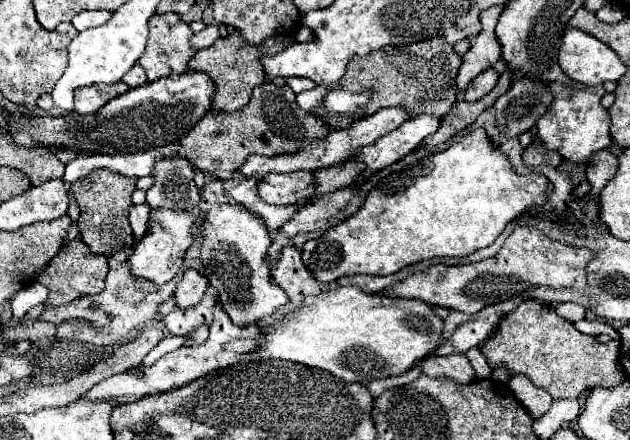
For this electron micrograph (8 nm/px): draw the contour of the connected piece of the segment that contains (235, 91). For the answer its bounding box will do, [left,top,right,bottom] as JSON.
[189,30,295,112]

